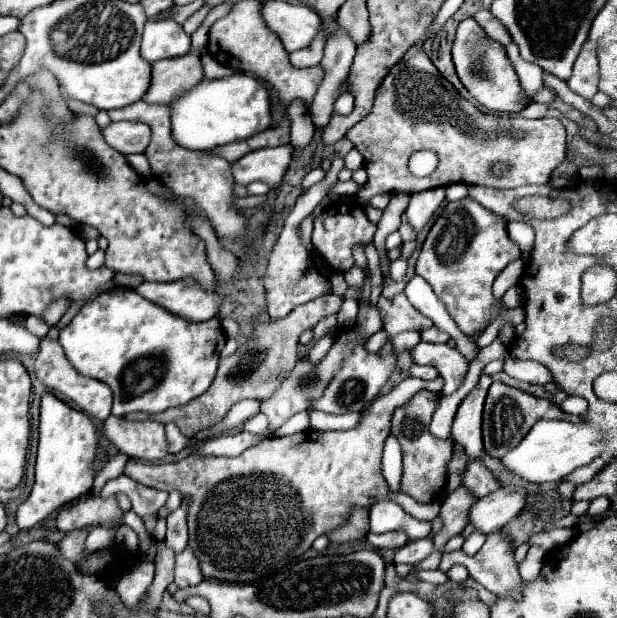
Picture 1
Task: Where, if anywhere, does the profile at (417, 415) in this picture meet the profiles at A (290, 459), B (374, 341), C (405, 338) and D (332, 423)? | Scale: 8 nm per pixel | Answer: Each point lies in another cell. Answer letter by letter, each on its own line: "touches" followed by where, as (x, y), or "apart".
A: touches (407, 402)
B: apart
C: apart
D: apart

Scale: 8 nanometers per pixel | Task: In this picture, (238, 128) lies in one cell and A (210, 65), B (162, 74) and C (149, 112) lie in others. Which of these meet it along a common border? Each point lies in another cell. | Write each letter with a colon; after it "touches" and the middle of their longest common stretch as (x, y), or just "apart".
A: touches (222, 77)
B: touches (187, 90)
C: touches (177, 143)

